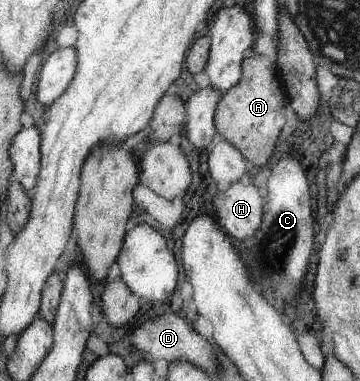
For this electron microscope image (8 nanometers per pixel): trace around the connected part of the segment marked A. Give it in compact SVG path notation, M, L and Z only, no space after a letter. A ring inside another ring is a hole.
M252 53L244 59L243 79L225 92L217 106L215 127L217 133L238 149L254 165L266 165L278 142L280 129L286 123L286 93L276 77L276 71L267 56Z

